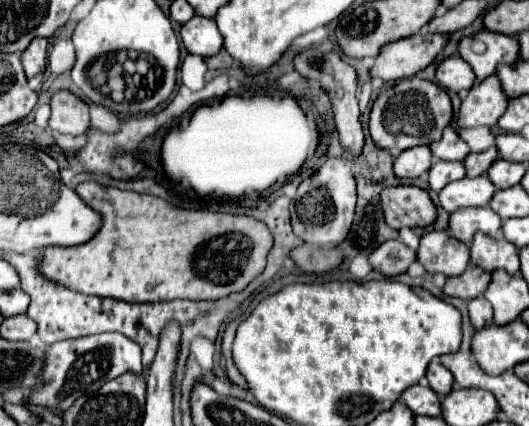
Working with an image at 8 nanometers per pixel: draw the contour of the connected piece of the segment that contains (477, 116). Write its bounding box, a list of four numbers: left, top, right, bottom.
[457,75,507,127]

